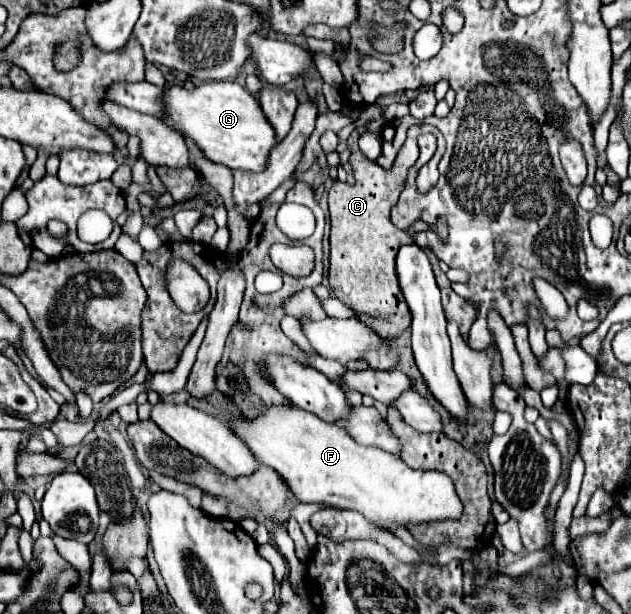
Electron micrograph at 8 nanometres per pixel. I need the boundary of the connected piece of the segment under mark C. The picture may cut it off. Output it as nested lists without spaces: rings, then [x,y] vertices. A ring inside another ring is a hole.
[[[411,126],[407,140],[393,164],[393,170],[381,168],[377,162],[369,162],[363,152],[353,152],[349,164],[353,166],[355,184],[335,180],[329,190],[329,212],[331,212],[331,256],[329,256],[329,284],[335,296],[357,312],[359,320],[369,324],[381,338],[395,340],[405,328],[411,326],[411,314],[405,306],[405,298],[395,278],[395,256],[403,244],[415,242],[413,234],[427,230],[423,220],[411,224],[411,234],[391,224],[389,212],[397,204],[399,192],[403,190],[407,170],[419,156],[417,138],[425,134],[425,128]]]

